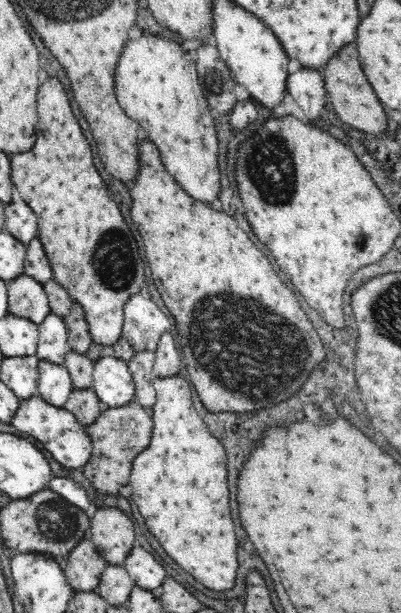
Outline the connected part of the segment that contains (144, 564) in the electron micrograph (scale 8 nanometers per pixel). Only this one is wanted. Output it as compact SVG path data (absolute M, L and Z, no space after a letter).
M136 544L127 556L124 567L134 584L143 590L159 588L167 577L167 571L153 555Z

